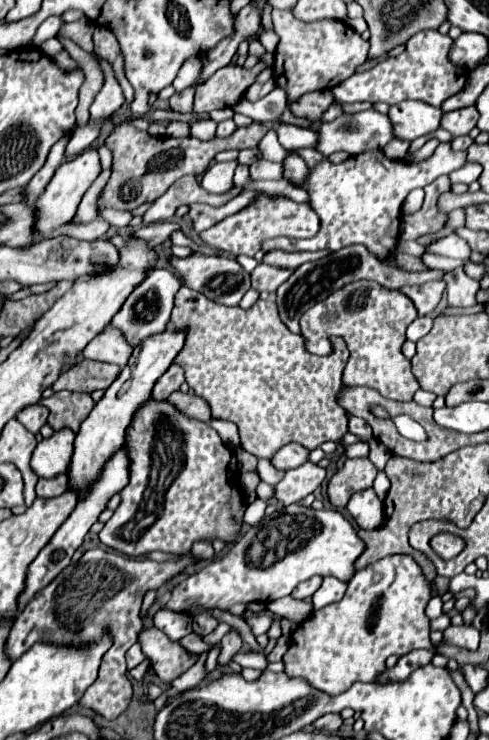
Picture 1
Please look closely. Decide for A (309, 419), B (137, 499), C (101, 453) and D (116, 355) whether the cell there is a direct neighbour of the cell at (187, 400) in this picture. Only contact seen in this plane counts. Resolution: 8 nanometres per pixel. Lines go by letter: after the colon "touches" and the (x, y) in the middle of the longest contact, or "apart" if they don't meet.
A: touches (203, 399)
B: touches (184, 412)
C: apart
D: apart

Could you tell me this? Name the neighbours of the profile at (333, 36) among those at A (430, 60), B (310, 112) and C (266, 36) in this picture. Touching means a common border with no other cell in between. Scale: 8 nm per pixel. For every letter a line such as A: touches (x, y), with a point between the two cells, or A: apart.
A: touches (343, 80)
B: touches (307, 92)
C: touches (278, 41)

